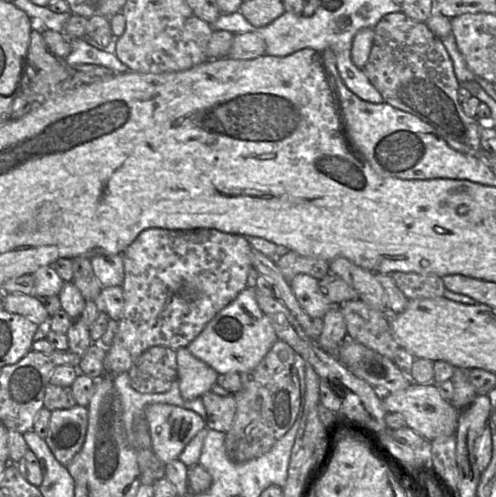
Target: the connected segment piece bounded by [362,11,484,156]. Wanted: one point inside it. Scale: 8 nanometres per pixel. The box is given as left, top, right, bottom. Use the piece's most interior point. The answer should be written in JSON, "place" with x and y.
{"place":[408,64]}

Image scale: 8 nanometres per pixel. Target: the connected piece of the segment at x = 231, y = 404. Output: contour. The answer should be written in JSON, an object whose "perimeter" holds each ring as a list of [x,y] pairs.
{"perimeter":[[[210,390],[204,393],[201,398],[206,410],[206,427],[227,433],[236,414],[234,395],[220,396]]]}

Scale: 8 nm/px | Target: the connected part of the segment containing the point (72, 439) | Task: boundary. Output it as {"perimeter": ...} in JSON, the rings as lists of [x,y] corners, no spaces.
{"perimeter":[[[76,404],[69,409],[50,411],[46,444],[57,461],[67,466],[82,448],[88,421],[88,409]]]}

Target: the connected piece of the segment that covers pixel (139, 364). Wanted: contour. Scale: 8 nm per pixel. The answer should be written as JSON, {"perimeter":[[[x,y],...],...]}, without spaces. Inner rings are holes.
{"perimeter":[[[166,346],[146,349],[128,371],[130,385],[140,393],[164,393],[178,379],[176,351]]]}

